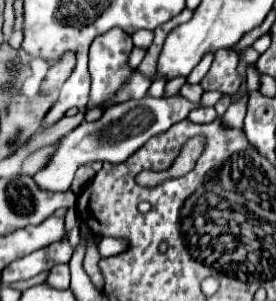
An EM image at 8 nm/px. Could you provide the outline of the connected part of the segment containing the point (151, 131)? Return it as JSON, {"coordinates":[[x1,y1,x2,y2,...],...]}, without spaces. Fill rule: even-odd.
{"coordinates":[[145,95,143,99,129,99,123,103,115,103,103,111,103,117,97,121,83,121,79,127,69,131,55,147,49,163,33,175,35,183,43,191,67,191,69,183,77,167,89,165,93,161,109,161,109,163,123,163,129,155,133,155,141,145,149,141,149,137,167,131,173,123,185,119,189,111,197,105,183,99,181,95,175,97,151,97]]}

